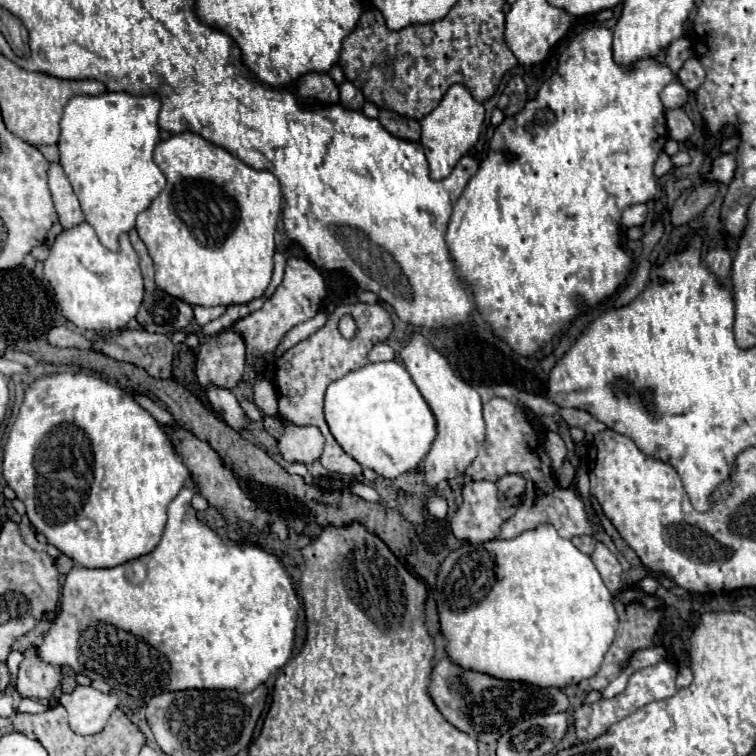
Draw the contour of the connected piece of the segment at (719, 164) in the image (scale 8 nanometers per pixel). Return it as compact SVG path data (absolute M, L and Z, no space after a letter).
M720 155L712 163L712 171L710 171L708 179L716 179L720 183L730 183L734 177L734 171L736 171L734 155Z

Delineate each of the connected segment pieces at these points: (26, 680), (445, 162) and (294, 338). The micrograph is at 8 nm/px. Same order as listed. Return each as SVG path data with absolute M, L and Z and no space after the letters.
M32 645L24 651L24 659L18 669L16 689L22 697L50 699L62 683L62 671L38 657L38 647Z
M458 83L458 85L452 85L446 91L440 105L420 121L422 123L420 143L424 147L432 179L444 179L452 173L452 169L460 161L460 157L478 141L484 117L486 117L484 105L480 101L476 101L464 85Z
M320 311L316 317L312 317L312 319L304 321L304 323L300 323L300 325L296 325L296 327L294 327L292 331L288 331L288 335L282 339L282 343L280 343L280 347L278 347L276 353L284 353L286 349L294 347L296 343L308 339L314 331L318 331L318 329L326 323L326 319L328 319L328 315L326 315L324 311Z

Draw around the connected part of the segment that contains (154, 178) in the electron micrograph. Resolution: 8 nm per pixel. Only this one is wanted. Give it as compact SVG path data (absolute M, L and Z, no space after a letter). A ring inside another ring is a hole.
M102 93L102 95L78 95L72 97L60 121L60 165L70 179L74 193L80 201L84 219L96 231L100 243L112 251L118 249L118 235L128 233L134 227L136 215L142 213L152 199L164 189L166 177L152 159L154 147L160 141L158 129L160 99L156 95L130 95L130 93Z

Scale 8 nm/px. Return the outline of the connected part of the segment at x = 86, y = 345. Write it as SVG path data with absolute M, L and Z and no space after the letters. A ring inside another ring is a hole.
M52 327L48 333L48 343L56 347L76 347L76 349L90 349L92 343L88 337L70 331L68 327Z

